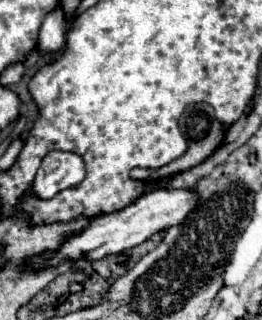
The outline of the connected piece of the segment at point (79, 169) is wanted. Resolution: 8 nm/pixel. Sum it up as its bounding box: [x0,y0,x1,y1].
[34,150,86,198]

